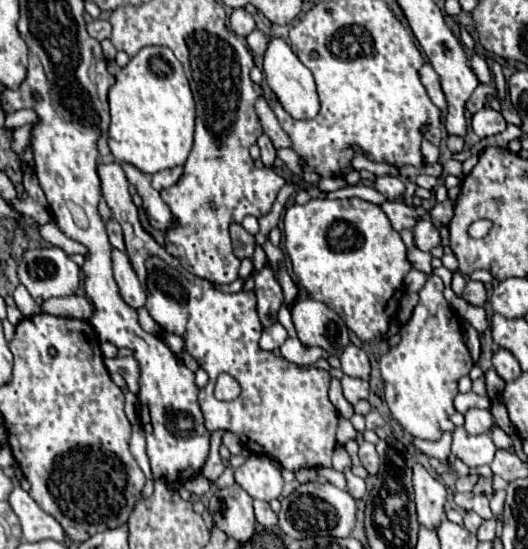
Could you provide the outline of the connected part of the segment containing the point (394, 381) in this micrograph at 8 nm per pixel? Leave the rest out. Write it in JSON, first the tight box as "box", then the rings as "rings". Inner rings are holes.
{"box":[380,274,474,440],"rings":[[[432,274],[420,290],[420,302],[412,318],[400,330],[400,344],[380,360],[386,402],[392,416],[406,432],[422,440],[438,440],[446,430],[454,430],[450,416],[456,412],[452,400],[458,394],[458,380],[468,376],[474,366],[462,338],[462,326],[442,292],[444,282]]]}

